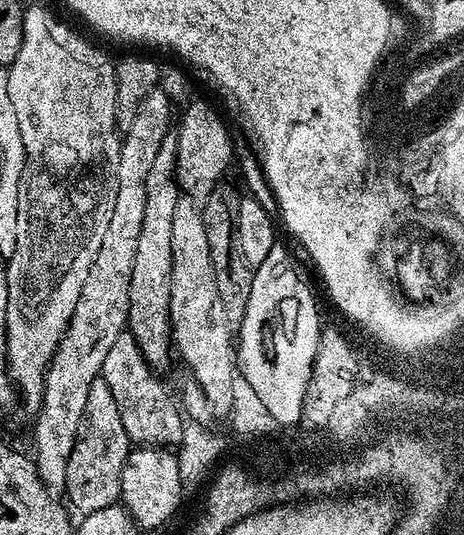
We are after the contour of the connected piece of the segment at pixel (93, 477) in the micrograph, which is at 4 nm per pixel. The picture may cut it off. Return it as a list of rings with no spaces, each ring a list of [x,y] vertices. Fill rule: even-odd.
[[[98,378],[94,385],[90,385],[86,409],[82,409],[82,421],[78,425],[78,437],[74,441],[74,449],[70,449],[70,459],[66,461],[63,494],[68,495],[67,502],[73,508],[76,506],[81,516],[117,506],[122,489],[122,465],[126,465],[129,450],[130,440],[118,413],[118,404],[110,394],[110,385]]]

